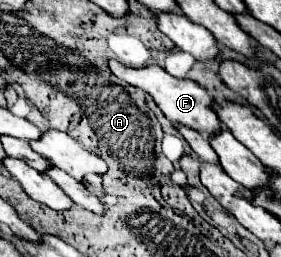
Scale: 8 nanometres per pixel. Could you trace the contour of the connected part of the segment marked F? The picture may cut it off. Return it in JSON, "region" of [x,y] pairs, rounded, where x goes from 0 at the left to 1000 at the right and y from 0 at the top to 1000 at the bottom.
{"region":[[[388,230],[388,268],[402,276],[402,292],[416,292],[423,307],[438,307],[445,323],[473,331],[473,339],[502,339],[509,354],[523,354],[552,401],[566,409],[566,424],[580,432],[580,447],[616,471],[616,494],[651,525],[651,541],[673,556],[673,572],[708,603],[715,626],[751,626],[751,634],[779,634],[779,619],[765,611],[765,588],[744,572],[744,549],[730,533],[751,533],[758,518],[772,518],[786,502],[786,479],[772,471],[772,440],[751,424],[751,409],[765,401],[758,377],[744,370],[737,346],[708,339],[694,315],[680,307],[623,307],[609,300],[587,268],[559,261],[559,253],[523,253],[502,268],[480,261],[452,261],[409,230]]]}

